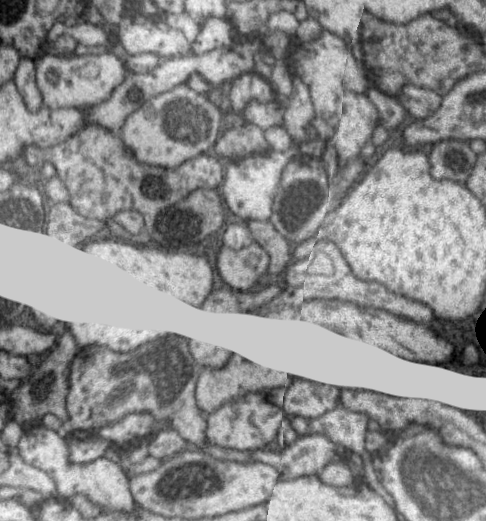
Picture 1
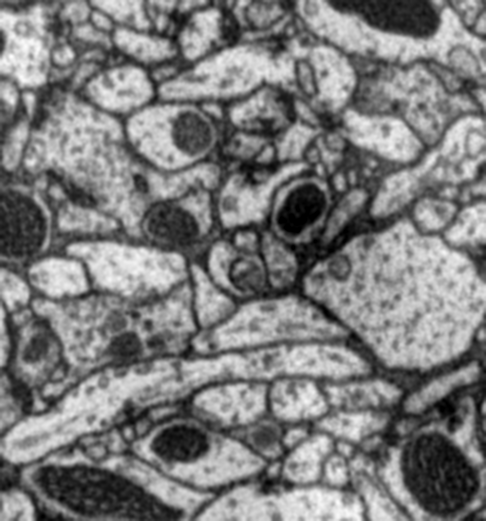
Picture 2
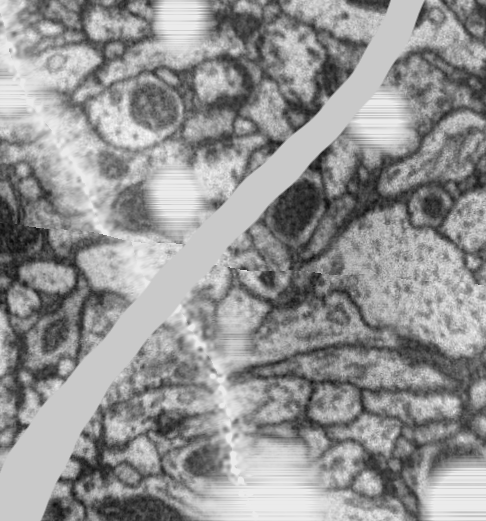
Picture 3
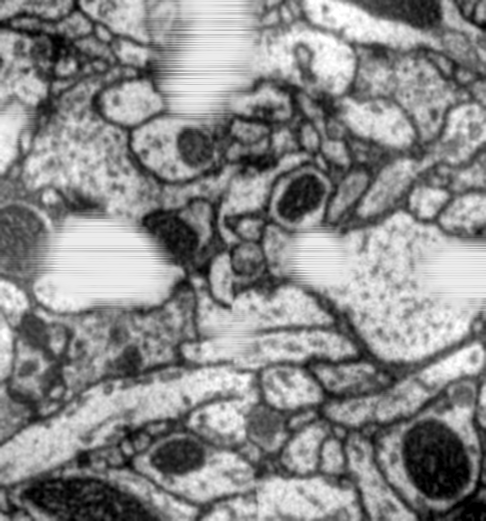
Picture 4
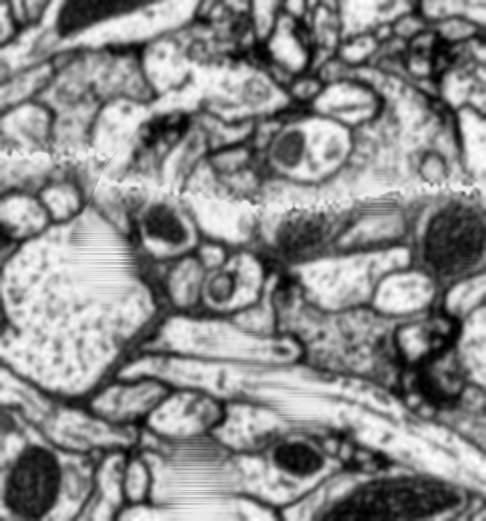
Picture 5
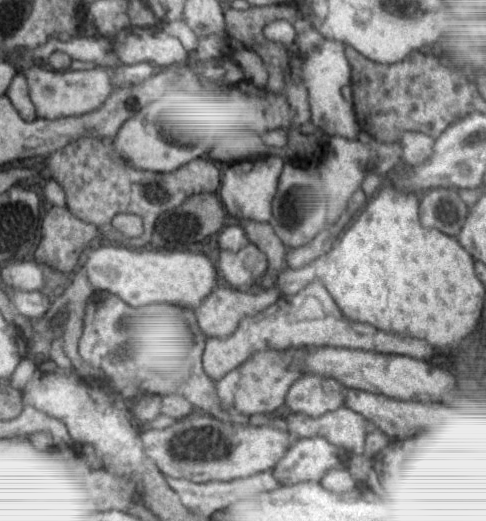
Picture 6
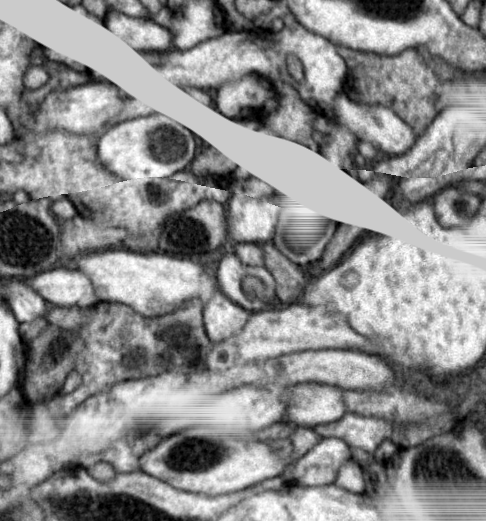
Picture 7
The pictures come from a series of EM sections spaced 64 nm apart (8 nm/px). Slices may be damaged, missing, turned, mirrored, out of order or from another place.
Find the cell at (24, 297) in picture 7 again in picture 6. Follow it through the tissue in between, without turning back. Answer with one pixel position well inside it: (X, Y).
(34, 305)

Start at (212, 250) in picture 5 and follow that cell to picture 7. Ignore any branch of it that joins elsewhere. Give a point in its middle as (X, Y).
(250, 254)

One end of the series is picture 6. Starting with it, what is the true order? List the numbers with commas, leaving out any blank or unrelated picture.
6, 1, 3, 7, 2, 4, 5

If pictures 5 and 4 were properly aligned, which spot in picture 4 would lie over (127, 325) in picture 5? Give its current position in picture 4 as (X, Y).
(339, 298)

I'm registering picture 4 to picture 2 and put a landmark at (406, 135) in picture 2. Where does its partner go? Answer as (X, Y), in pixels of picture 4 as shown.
(404, 122)

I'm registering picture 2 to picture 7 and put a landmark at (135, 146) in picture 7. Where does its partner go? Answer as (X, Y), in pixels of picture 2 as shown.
(159, 132)

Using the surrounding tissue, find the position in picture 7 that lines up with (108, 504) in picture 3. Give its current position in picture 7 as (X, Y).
(79, 503)

